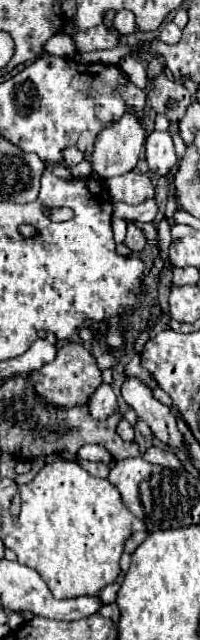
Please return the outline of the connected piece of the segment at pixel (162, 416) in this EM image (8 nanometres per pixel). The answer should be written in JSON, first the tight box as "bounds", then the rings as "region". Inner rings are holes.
{"bounds":[122,377,184,449],"region":[[[126,377],[122,385],[122,397],[138,413],[138,417],[150,425],[156,439],[178,449],[184,447],[182,445],[184,439],[176,427],[174,415],[170,413],[168,407],[164,407],[158,399],[154,399],[152,389],[142,379]]]}

